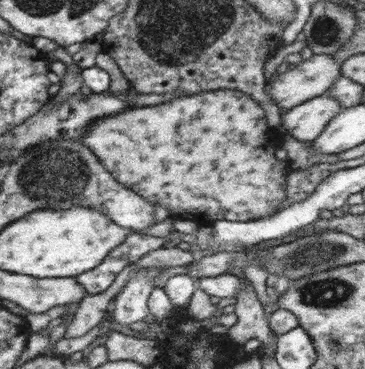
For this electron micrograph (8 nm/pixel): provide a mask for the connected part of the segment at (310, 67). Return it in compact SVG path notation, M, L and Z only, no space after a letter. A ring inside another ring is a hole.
M313 54L293 69L273 74L269 96L278 109L288 110L329 91L340 75L339 62L327 54Z

